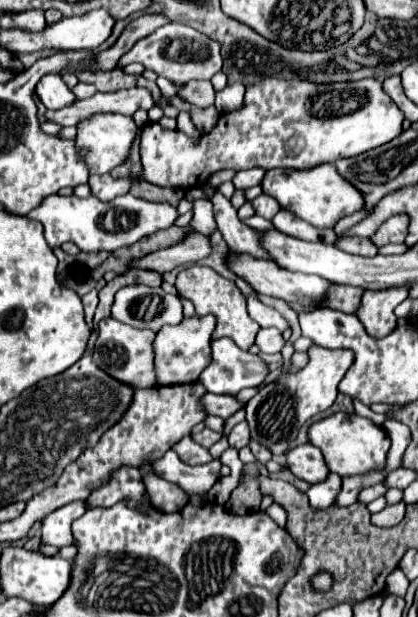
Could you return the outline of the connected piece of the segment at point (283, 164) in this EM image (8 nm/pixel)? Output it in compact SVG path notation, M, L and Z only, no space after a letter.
M297 76L291 80L263 78L261 82L247 84L241 108L219 114L213 130L197 140L179 130L167 130L157 122L147 124L141 134L141 172L135 178L91 176L89 184L93 196L111 202L127 194L133 180L189 190L203 186L213 172L225 168L315 168L387 144L401 134L401 124L401 110L385 96L381 82L375 78L335 84L315 84Z

